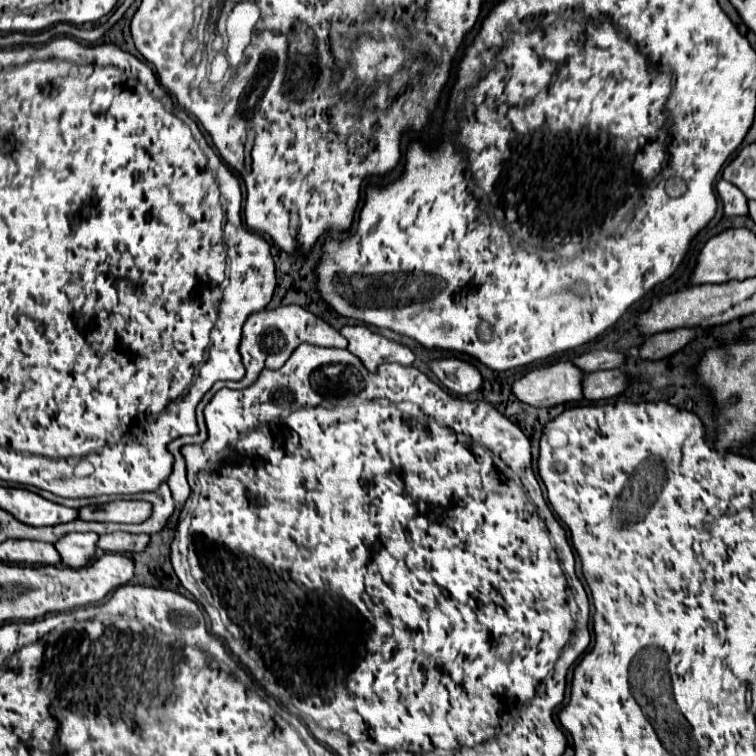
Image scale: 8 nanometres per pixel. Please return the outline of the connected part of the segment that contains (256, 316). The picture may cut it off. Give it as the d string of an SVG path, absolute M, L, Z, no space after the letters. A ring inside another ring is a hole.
M292 304L292 306L278 306L274 310L254 312L244 324L242 340L238 346L246 368L246 376L238 382L222 382L222 386L236 390L250 386L264 368L280 368L302 342L312 346L332 346L332 348L346 348L348 344L338 330L334 330L330 324L326 324L322 318L314 316L312 312L304 310L302 306Z

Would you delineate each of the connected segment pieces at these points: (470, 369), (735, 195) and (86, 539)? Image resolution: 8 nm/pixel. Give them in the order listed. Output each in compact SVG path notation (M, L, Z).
M440 358L432 360L428 368L436 374L436 378L454 394L470 394L480 388L482 376L478 368L466 360L460 358Z
M720 178L716 182L716 192L724 204L726 216L746 216L748 214L748 200L744 198L744 194L734 184Z
M72 532L60 538L60 542L56 542L54 548L58 550L62 564L70 568L80 568L80 566L86 566L94 556L96 540L98 540L98 534L94 532L84 532L84 534Z

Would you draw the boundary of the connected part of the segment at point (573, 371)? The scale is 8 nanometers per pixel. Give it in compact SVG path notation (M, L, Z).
M554 362L550 366L544 368L534 368L530 372L526 372L520 380L512 382L512 394L530 406L536 408L546 408L546 406L556 406L556 404L564 404L564 402L576 402L582 400L582 372L570 364L570 362Z

